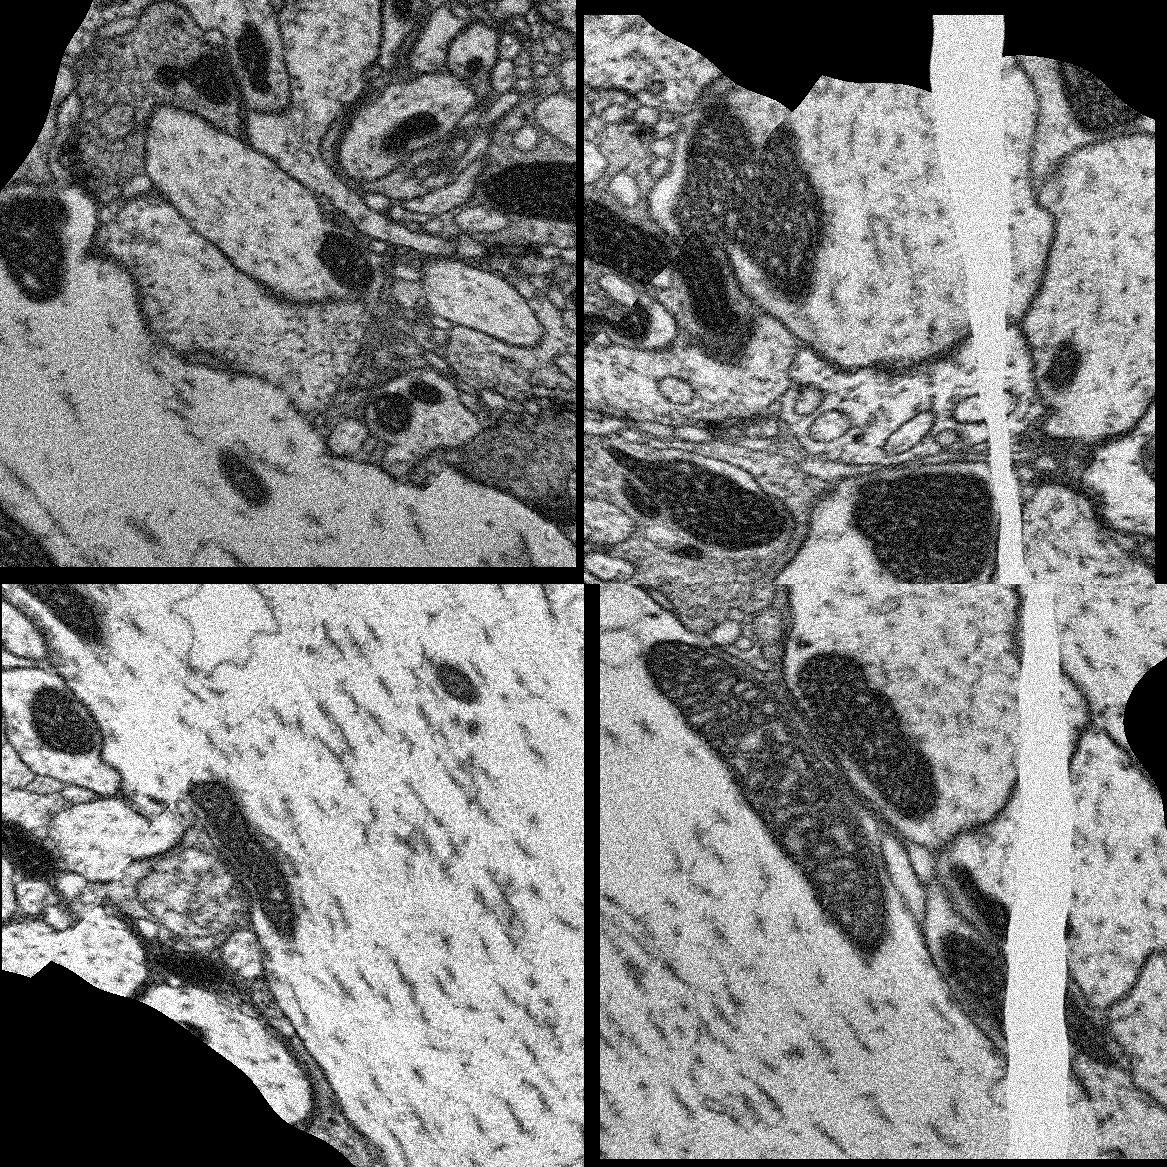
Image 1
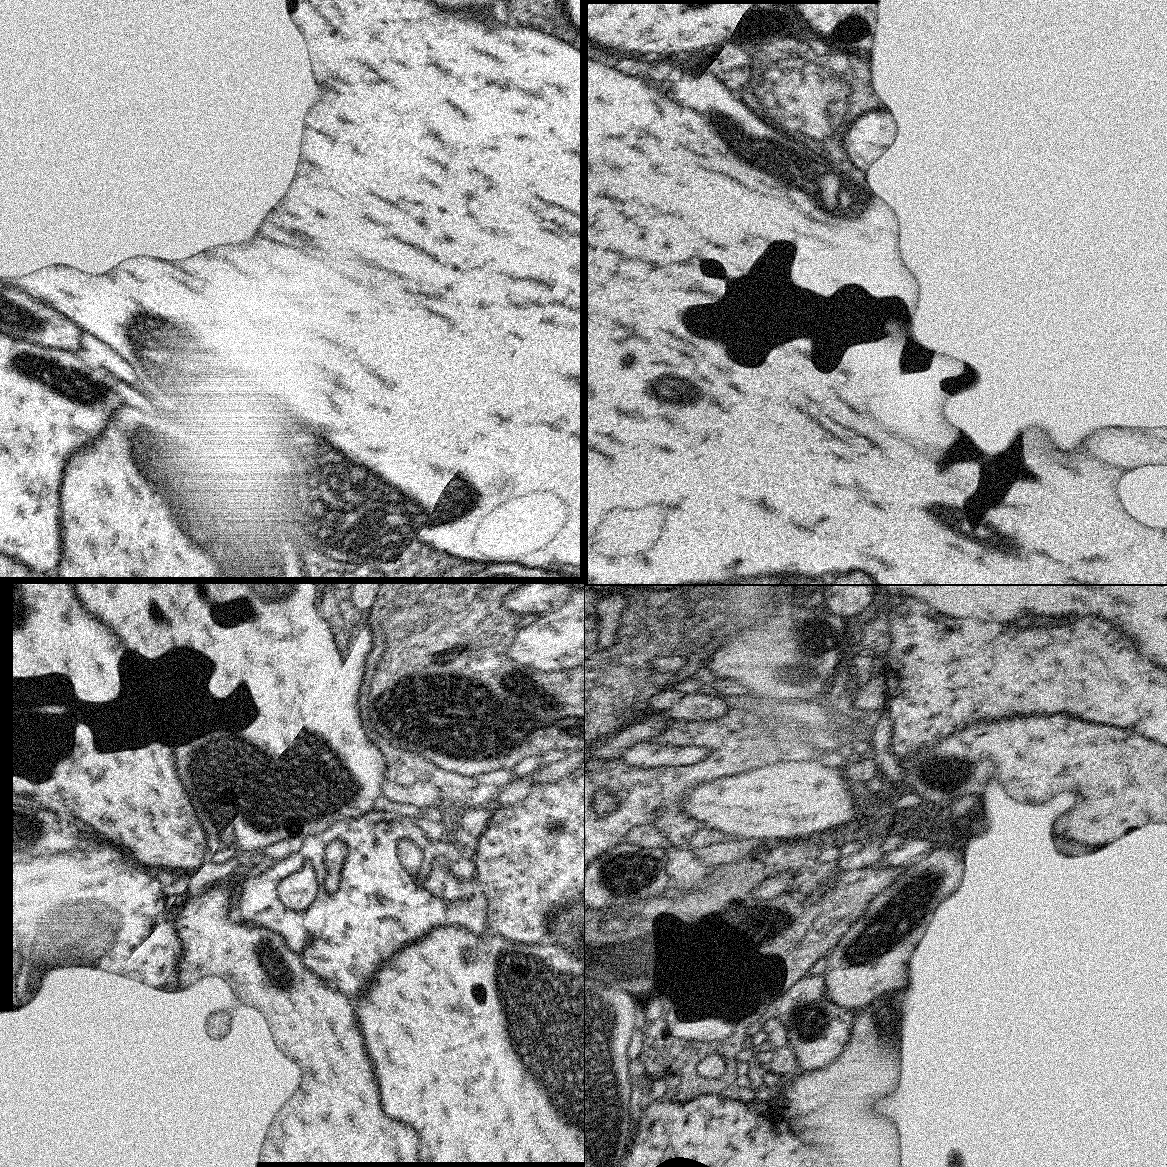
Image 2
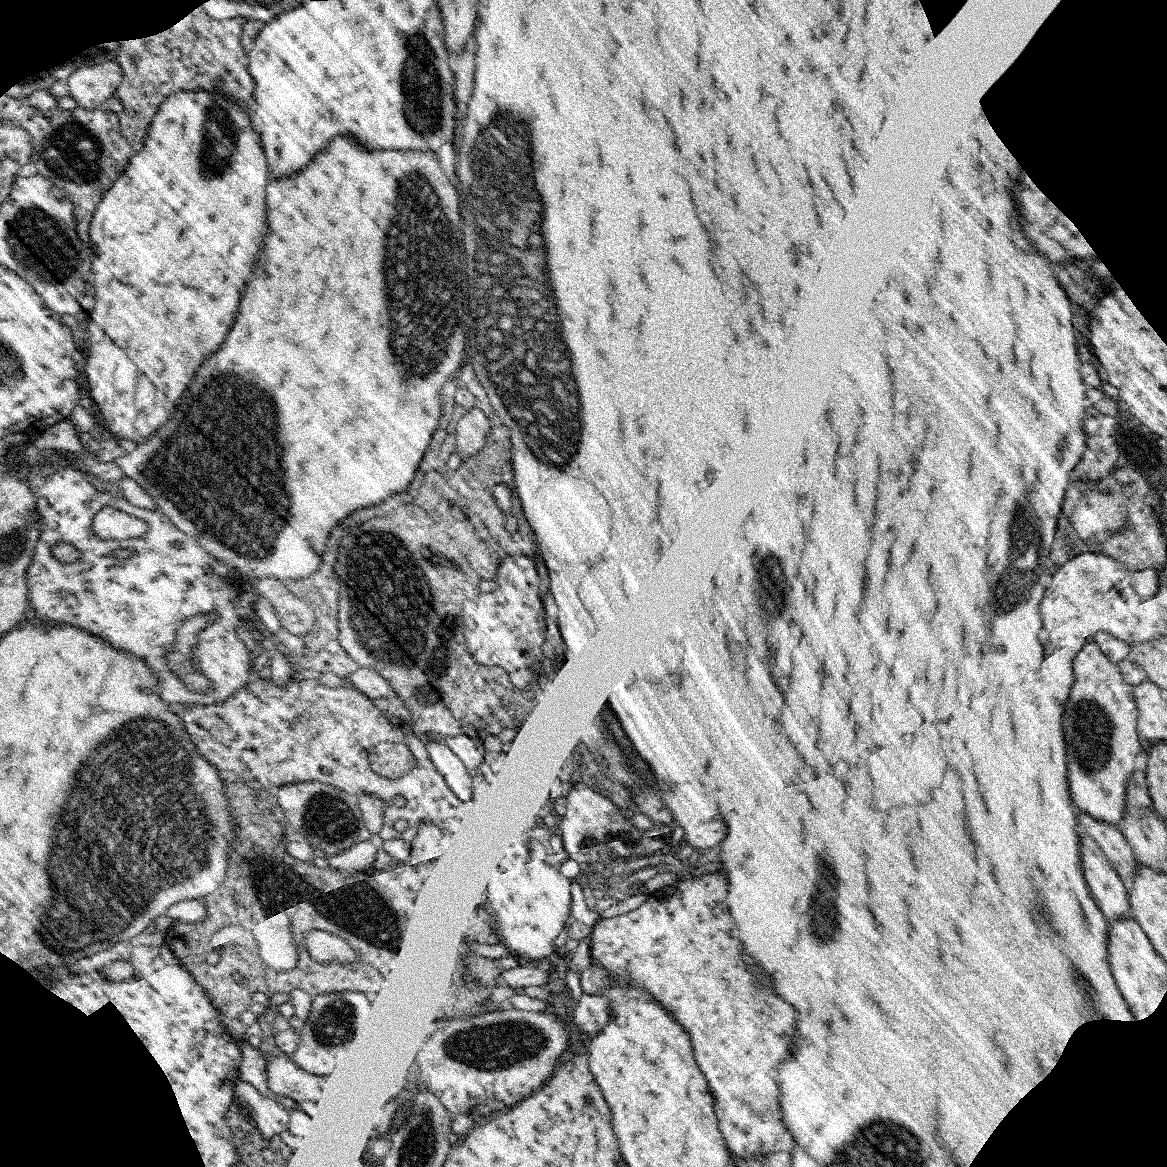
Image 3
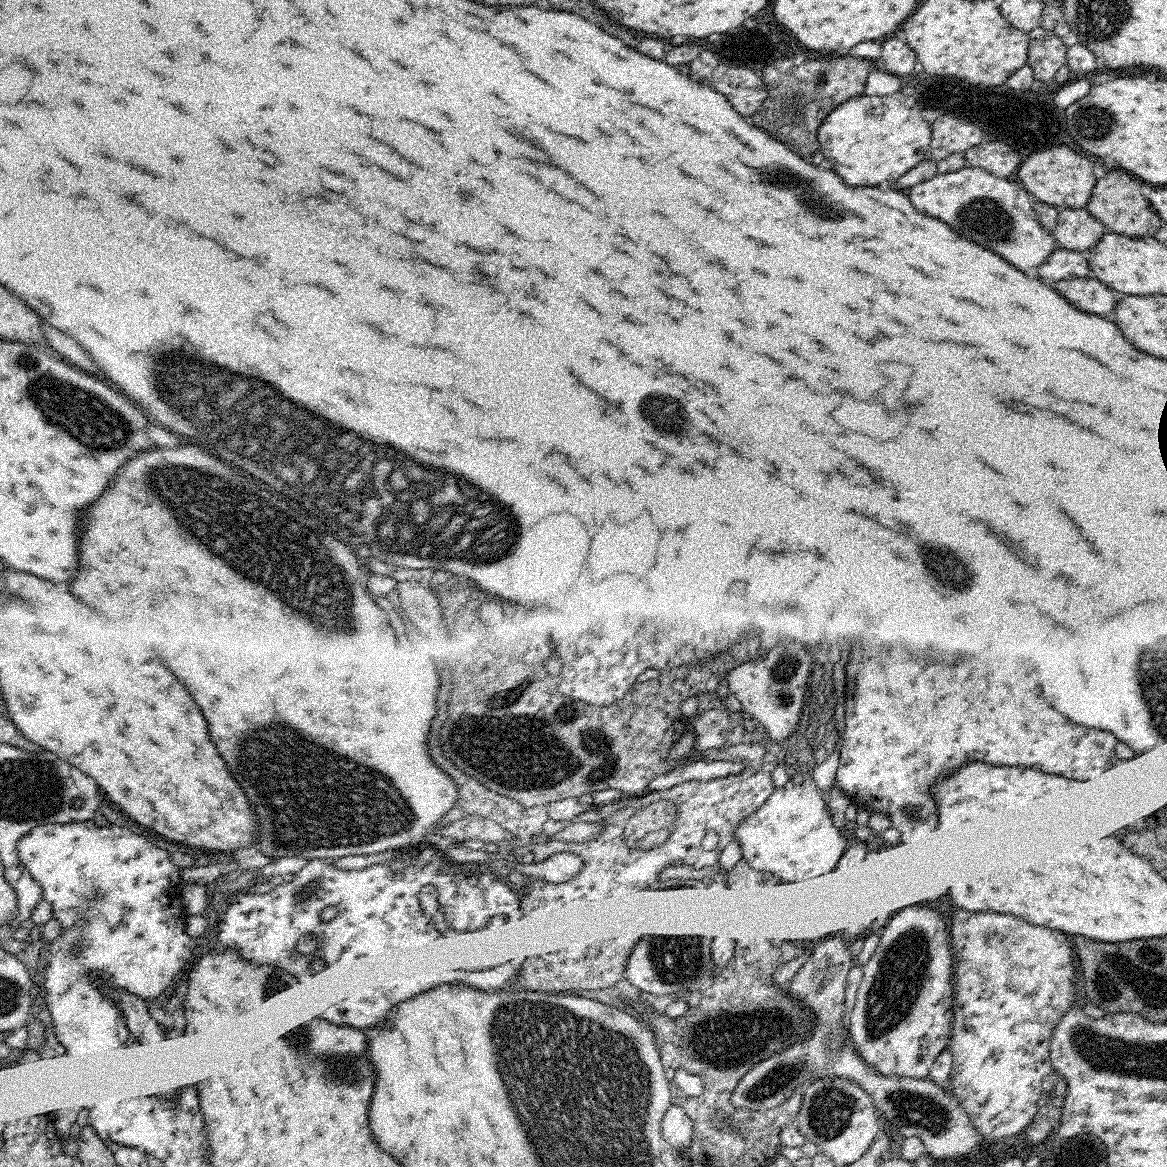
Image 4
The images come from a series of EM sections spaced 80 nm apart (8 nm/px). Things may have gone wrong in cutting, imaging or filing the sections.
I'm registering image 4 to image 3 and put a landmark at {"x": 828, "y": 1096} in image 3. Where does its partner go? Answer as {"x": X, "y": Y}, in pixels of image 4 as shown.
{"x": 1094, "y": 663}

